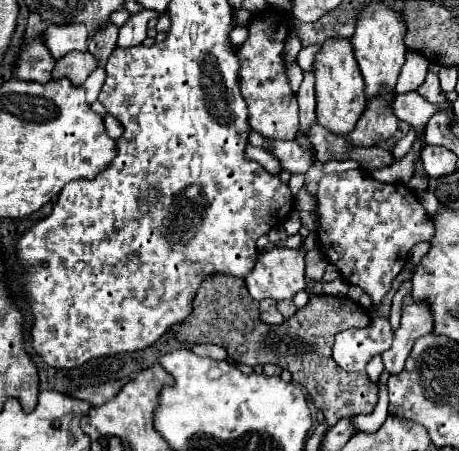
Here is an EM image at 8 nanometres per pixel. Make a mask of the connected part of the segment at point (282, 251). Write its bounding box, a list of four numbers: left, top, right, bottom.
[244,233,317,300]

